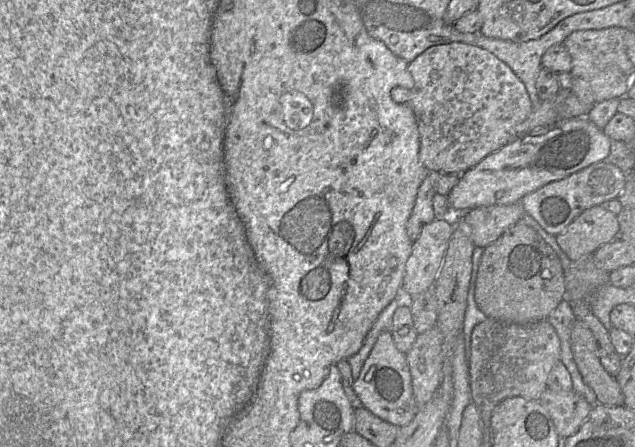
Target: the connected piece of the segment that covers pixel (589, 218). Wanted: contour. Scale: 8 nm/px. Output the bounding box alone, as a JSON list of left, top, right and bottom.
[556,206,619,262]

